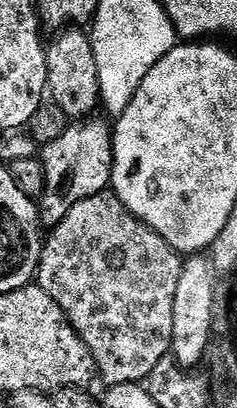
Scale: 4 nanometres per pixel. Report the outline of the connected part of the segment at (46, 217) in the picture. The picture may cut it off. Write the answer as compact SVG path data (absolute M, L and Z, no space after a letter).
M91 116L67 125L60 140L41 147L40 161L44 168L44 192L37 199L38 221L43 227L53 228L88 196L107 193L114 181L114 139L109 125Z

